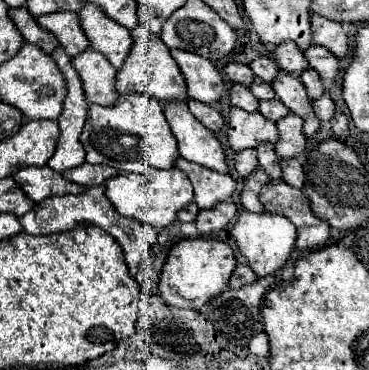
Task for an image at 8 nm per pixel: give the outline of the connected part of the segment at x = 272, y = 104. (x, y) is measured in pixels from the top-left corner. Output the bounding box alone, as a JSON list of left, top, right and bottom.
[258,99,290,121]

